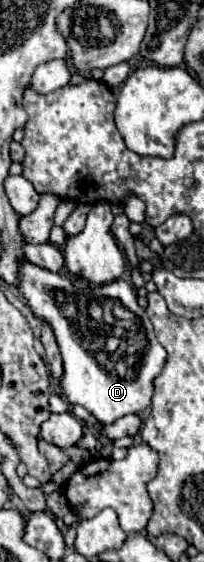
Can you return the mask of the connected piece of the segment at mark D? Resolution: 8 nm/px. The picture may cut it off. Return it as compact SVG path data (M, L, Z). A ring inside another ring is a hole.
M26 258L20 260L20 284L18 292L26 298L30 310L50 324L56 342L62 352L64 360L64 376L62 376L62 390L70 404L80 404L100 424L114 422L116 418L132 412L142 412L150 406L152 398L152 380L162 372L166 350L156 340L152 322L146 320L144 310L136 302L136 292L124 280L114 280L112 284L94 286L88 292L78 292L70 278L62 274L48 272L40 266L34 266Z

